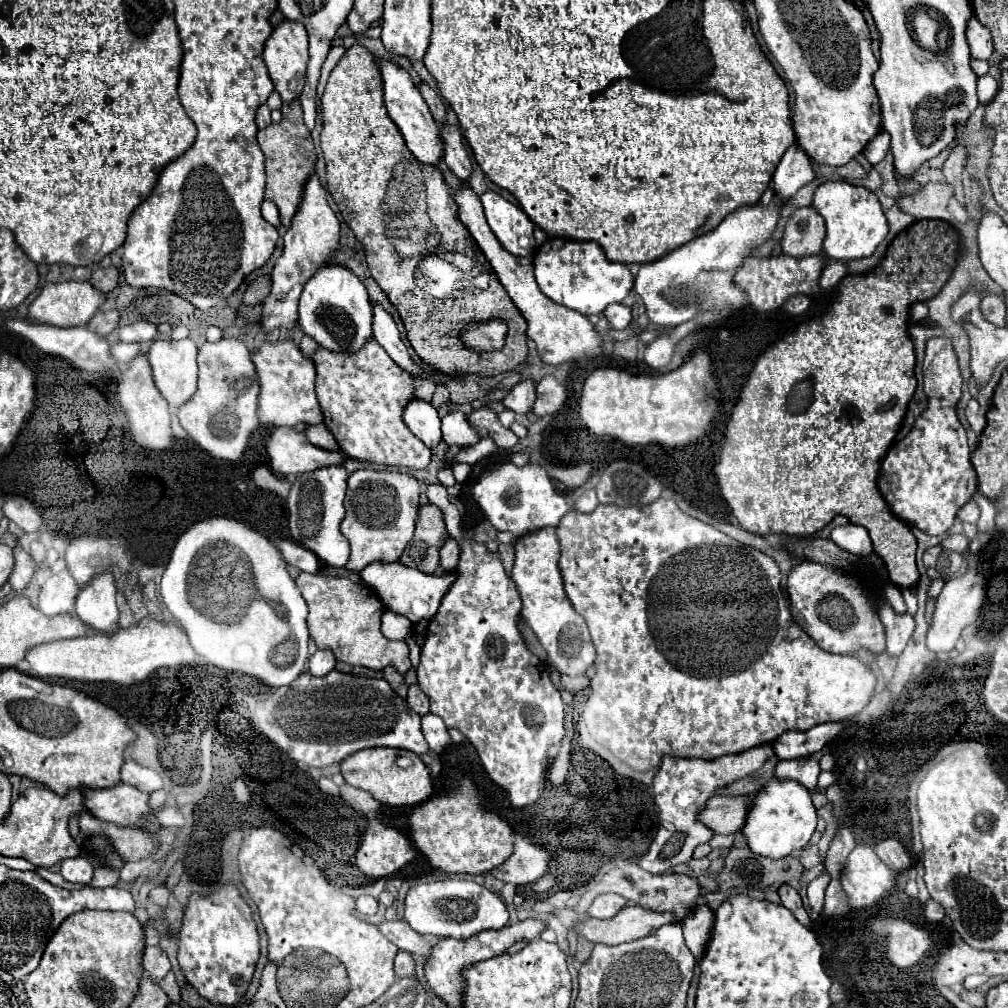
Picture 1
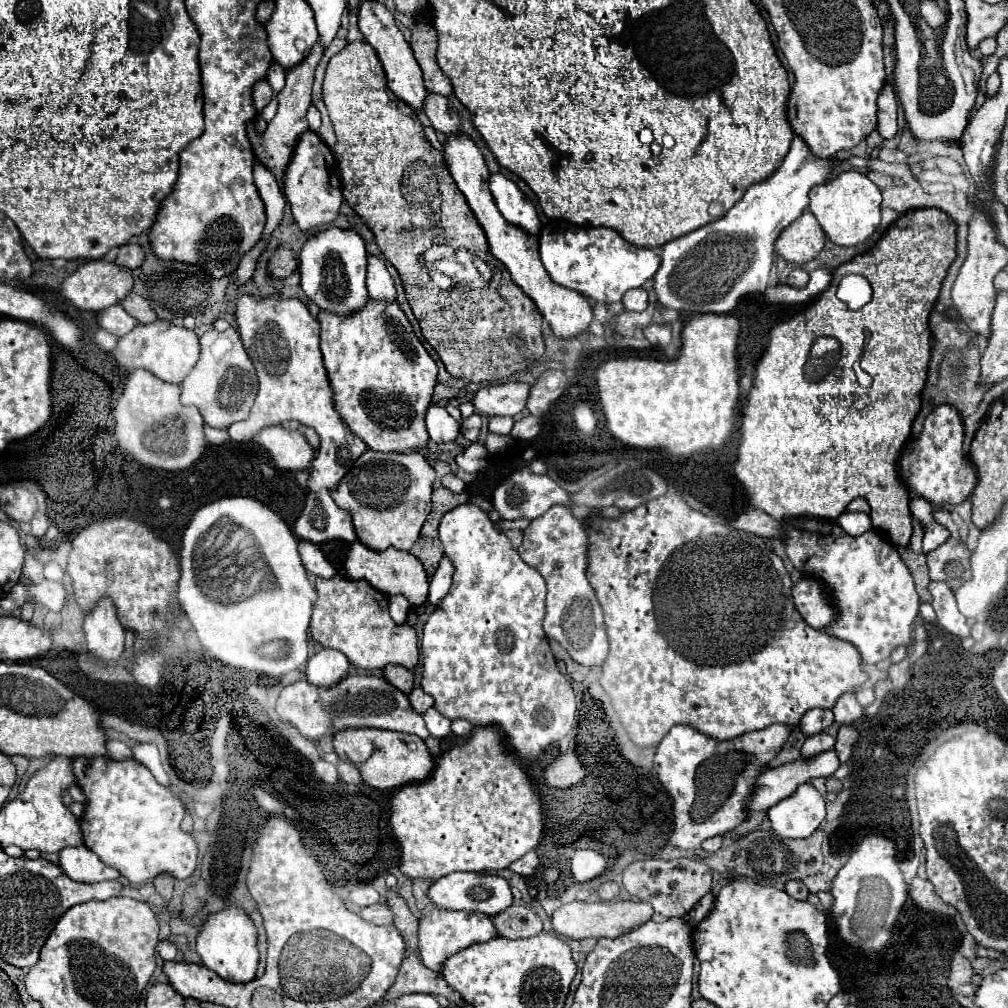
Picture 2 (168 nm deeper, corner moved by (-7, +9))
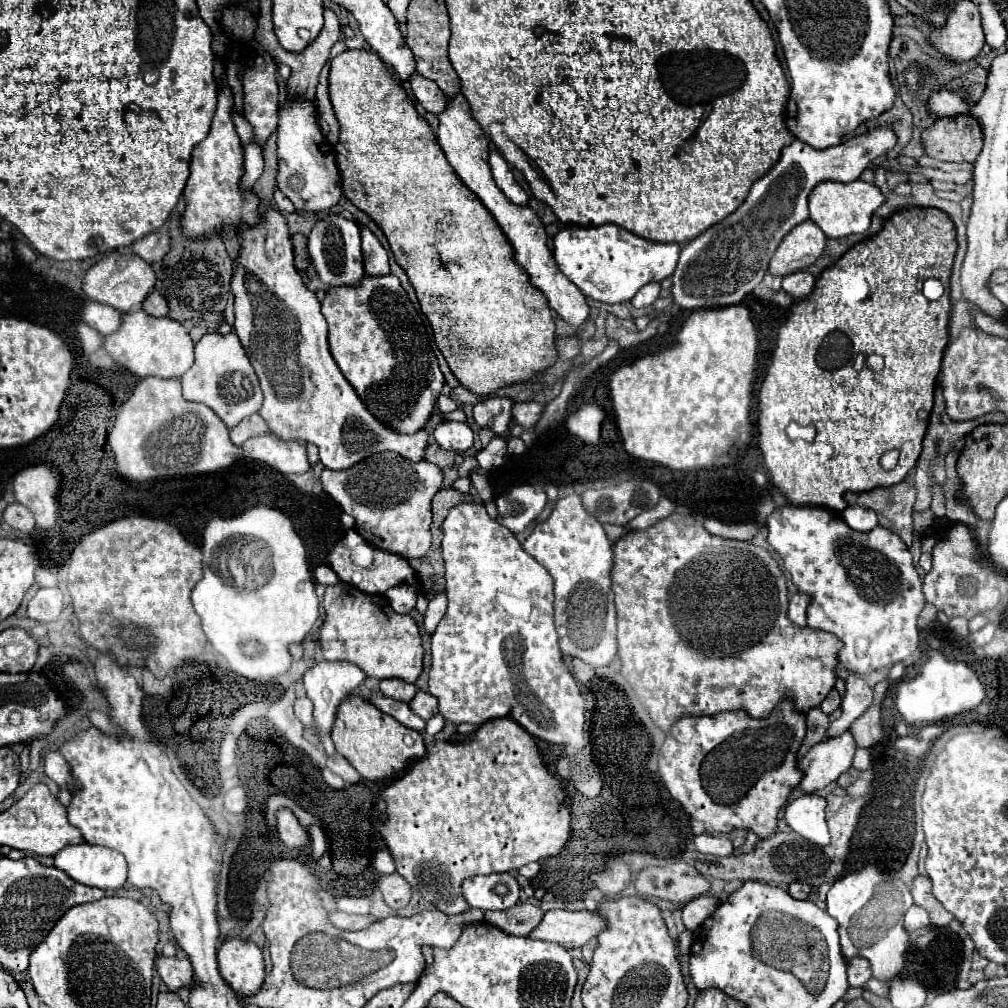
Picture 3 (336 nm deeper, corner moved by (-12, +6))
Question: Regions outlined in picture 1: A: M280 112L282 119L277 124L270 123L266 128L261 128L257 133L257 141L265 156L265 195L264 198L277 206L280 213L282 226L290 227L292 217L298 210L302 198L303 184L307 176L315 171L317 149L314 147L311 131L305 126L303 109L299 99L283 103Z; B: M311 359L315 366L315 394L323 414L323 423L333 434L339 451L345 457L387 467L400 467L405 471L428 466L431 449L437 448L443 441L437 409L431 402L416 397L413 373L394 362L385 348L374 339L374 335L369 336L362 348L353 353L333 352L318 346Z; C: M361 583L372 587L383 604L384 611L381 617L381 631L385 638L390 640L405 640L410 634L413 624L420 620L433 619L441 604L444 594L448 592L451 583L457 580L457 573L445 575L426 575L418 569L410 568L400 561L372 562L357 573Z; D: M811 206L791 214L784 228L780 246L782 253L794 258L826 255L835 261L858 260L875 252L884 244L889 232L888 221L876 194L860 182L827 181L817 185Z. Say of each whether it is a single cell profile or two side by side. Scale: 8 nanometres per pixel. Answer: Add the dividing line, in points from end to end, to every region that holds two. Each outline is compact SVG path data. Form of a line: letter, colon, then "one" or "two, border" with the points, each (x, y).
A: one
B: two, border (416, 398), (405, 407), (402, 419), (407, 427), (430, 449)
C: two, border (384, 609), (391, 609), (405, 615), (413, 623)
D: two, border (811, 204), (811, 207), (821, 217), (825, 227), (822, 253)

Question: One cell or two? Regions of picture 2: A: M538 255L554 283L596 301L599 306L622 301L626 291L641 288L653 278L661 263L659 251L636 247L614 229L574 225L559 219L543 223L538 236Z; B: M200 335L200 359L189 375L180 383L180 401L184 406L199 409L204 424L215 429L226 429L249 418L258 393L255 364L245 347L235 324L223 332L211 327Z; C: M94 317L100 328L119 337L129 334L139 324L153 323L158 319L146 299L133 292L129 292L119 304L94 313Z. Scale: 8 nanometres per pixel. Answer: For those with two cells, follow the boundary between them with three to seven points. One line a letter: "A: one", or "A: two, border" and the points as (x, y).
A: one
B: one
C: two, border (117, 304), (129, 314), (140, 323)

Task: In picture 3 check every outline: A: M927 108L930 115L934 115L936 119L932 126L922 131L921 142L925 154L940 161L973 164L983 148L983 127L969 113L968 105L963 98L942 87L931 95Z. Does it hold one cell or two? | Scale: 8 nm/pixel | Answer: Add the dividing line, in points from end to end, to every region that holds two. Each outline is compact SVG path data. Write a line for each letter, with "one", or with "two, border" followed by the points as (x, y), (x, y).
A: two, border (969, 113), (958, 113), (952, 116), (936, 118)

